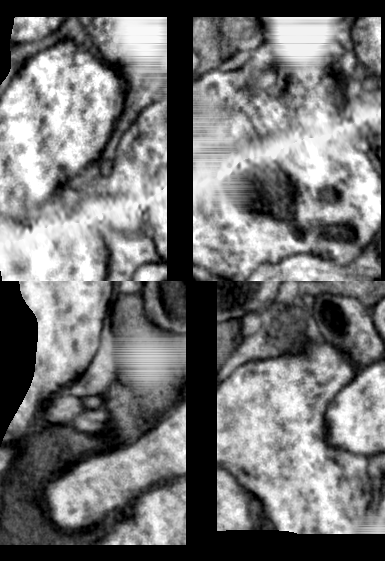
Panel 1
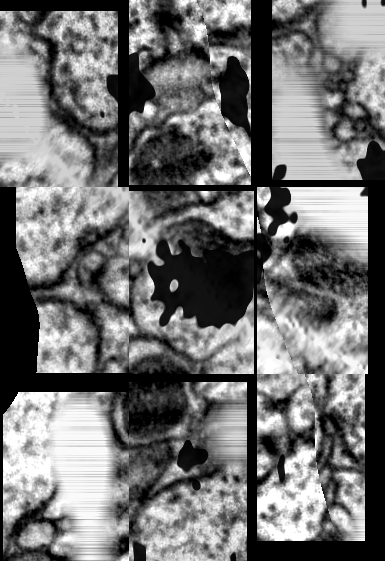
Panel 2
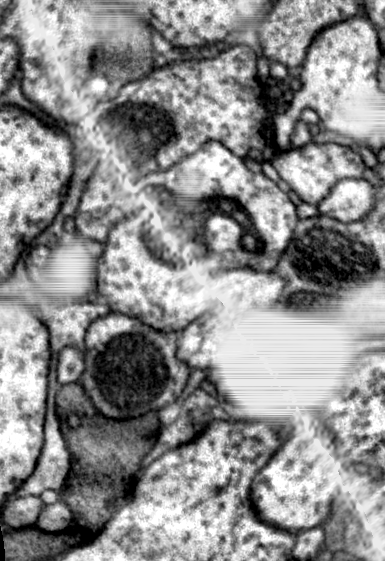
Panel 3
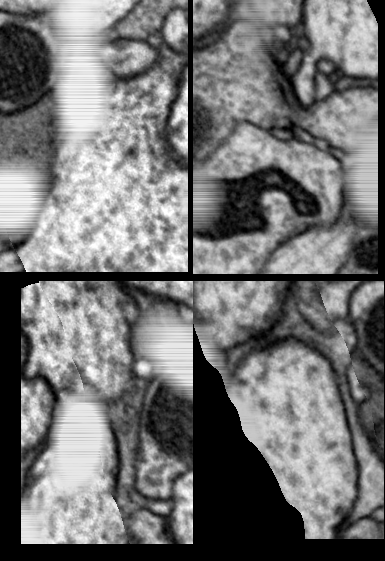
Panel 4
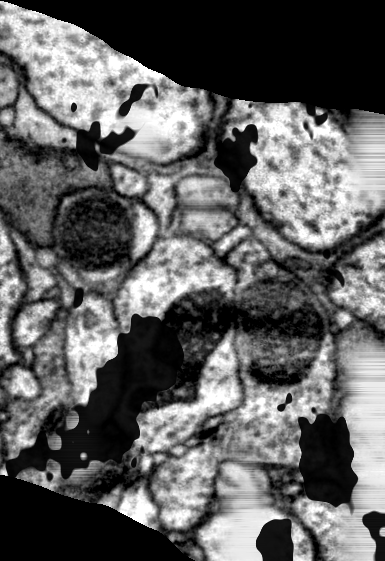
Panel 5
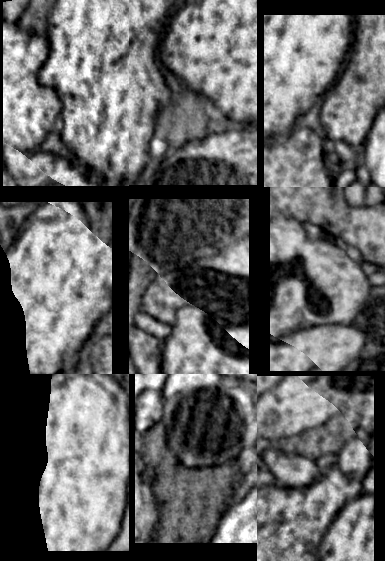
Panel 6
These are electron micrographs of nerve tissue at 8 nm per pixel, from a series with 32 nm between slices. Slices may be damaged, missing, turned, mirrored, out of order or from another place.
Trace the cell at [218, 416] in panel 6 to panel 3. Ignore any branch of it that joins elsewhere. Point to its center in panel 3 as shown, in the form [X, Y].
[131, 370]

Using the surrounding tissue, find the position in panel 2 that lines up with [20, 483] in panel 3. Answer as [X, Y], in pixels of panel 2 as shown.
[40, 506]

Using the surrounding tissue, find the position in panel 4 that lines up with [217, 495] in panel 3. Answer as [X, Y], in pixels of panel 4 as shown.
[132, 158]

